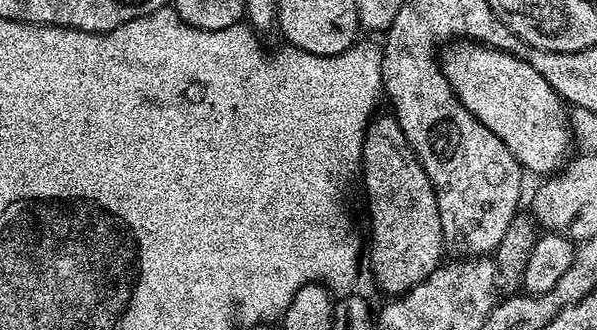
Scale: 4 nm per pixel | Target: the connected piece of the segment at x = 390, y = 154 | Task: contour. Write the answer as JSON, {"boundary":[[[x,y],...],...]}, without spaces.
{"boundary":[[[382,114],[374,115],[373,119],[369,121],[369,127],[365,132],[365,141],[361,147],[361,167],[359,169],[360,179],[365,179],[365,196],[369,199],[369,216],[373,219],[373,245],[368,245],[367,248],[367,264],[373,267],[373,276],[377,279],[377,284],[385,292],[390,292],[390,297],[400,298],[405,293],[410,292],[411,289],[419,286],[426,280],[429,275],[440,268],[443,263],[443,257],[441,257],[441,251],[446,251],[446,244],[444,235],[441,233],[439,207],[436,206],[436,194],[431,182],[428,180],[428,176],[425,173],[424,167],[421,164],[421,160],[418,153],[409,145],[406,129],[401,127],[400,119],[393,114],[388,116],[381,116]]]}

